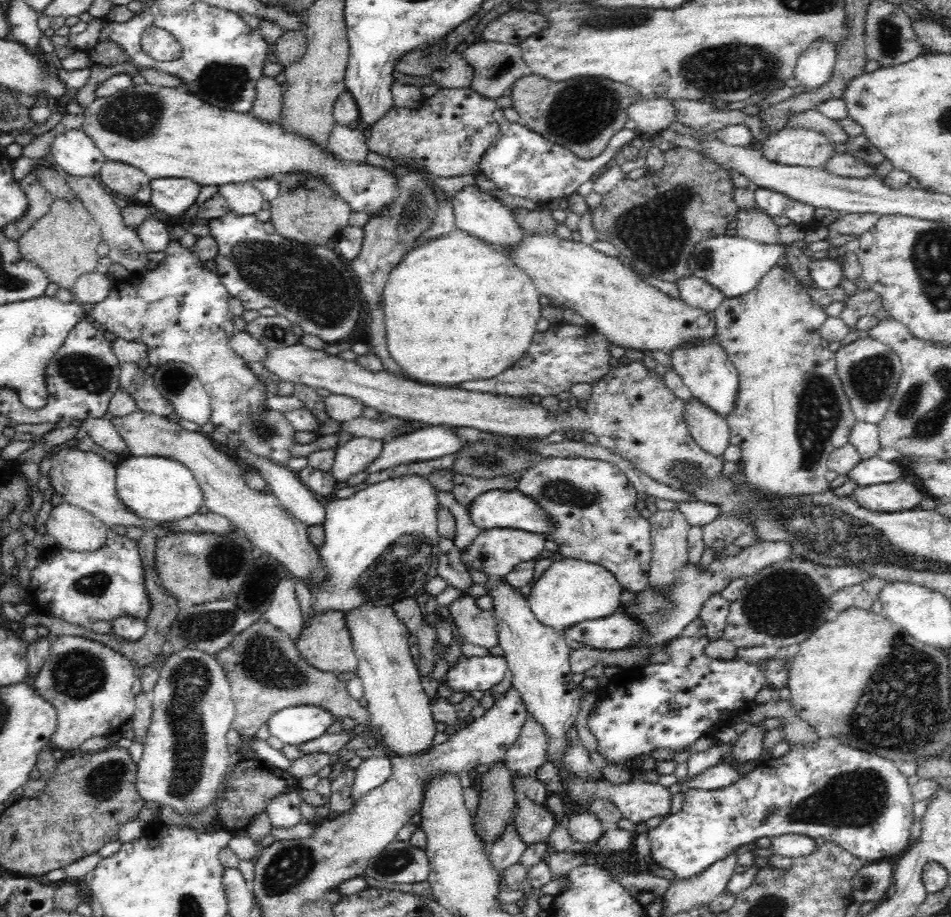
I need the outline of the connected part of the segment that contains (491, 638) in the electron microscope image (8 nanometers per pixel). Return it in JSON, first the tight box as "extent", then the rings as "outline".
{"extent":[448,594,499,648],"outline":[[[463,594],[448,607],[461,638],[466,643],[489,648],[499,644],[497,620],[492,611],[480,609],[477,599]]]}

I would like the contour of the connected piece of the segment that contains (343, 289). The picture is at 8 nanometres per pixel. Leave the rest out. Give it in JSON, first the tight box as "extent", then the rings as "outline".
{"extent":[208,212,363,343],"outline":[[[232,212],[221,216],[220,218],[209,219],[208,228],[210,228],[210,236],[216,240],[218,245],[218,253],[214,256],[216,262],[215,271],[220,275],[222,284],[227,288],[228,294],[241,300],[244,310],[260,310],[265,306],[275,308],[281,316],[284,316],[291,323],[300,325],[304,333],[319,336],[326,343],[338,343],[340,340],[350,340],[350,336],[354,336],[354,332],[358,332],[358,324],[362,324],[363,296],[359,291],[358,279],[355,278],[354,271],[350,262],[345,262],[335,250],[330,250],[322,245],[304,244],[296,240],[290,240],[280,236],[271,221],[260,221],[256,215],[238,216]]]}

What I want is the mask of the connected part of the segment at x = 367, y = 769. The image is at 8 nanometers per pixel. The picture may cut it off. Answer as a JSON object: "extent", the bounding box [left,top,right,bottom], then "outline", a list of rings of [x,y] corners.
{"extent":[352,756,392,801],"outline":[[[372,756],[363,760],[355,768],[355,779],[352,785],[352,795],[355,801],[366,796],[370,791],[386,784],[389,780],[392,763],[388,757]]]}

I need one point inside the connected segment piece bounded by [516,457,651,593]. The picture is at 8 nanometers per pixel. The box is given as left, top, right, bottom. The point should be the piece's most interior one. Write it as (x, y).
(593, 501)

